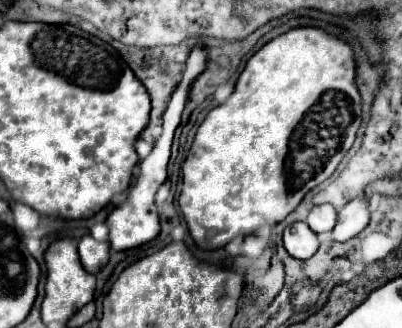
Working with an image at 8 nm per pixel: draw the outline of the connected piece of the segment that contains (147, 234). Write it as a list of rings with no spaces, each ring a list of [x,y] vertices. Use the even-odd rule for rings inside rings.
[[[195,44],[189,58],[187,58],[183,78],[175,86],[175,90],[171,94],[171,100],[167,104],[167,110],[163,112],[163,132],[157,138],[153,152],[145,160],[139,162],[139,174],[137,174],[135,184],[127,192],[127,200],[123,204],[115,206],[107,216],[109,242],[111,242],[111,250],[115,250],[115,252],[137,248],[137,246],[153,240],[159,234],[159,216],[157,216],[157,210],[155,210],[155,192],[167,178],[167,162],[169,162],[169,156],[171,156],[171,140],[173,140],[173,134],[175,134],[177,126],[181,124],[181,112],[183,112],[185,102],[189,98],[189,90],[191,90],[193,82],[197,80],[197,76],[205,70],[205,66],[207,66],[207,48],[201,46],[201,44]]]

